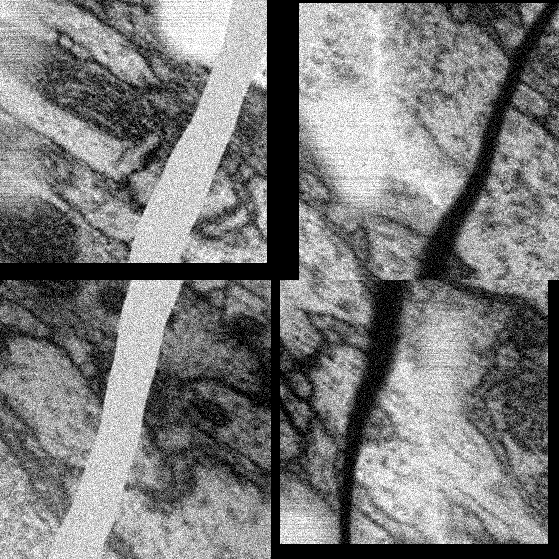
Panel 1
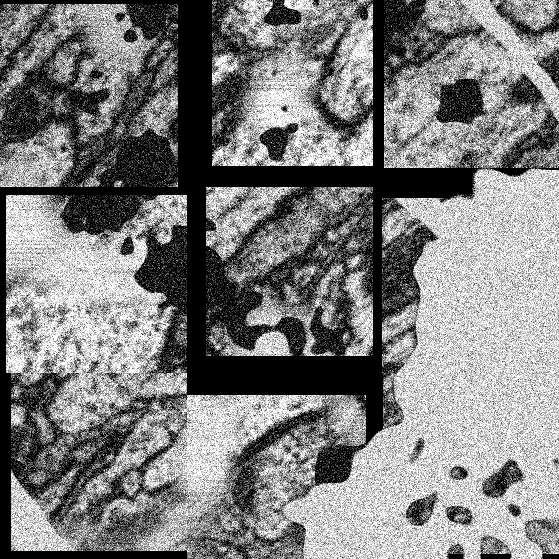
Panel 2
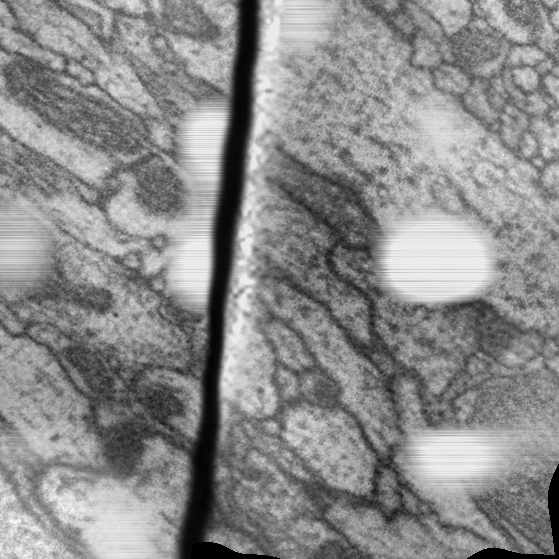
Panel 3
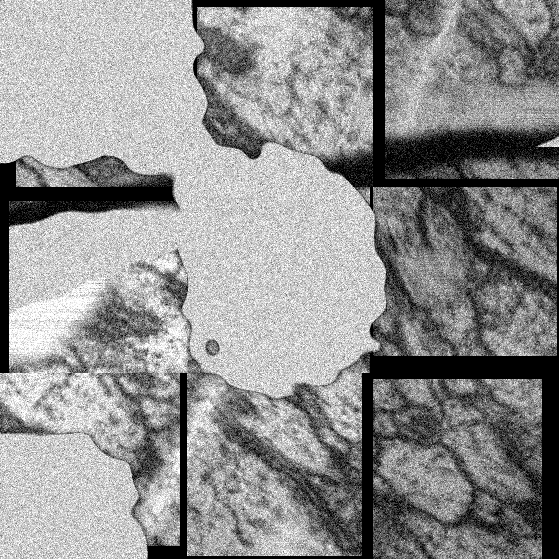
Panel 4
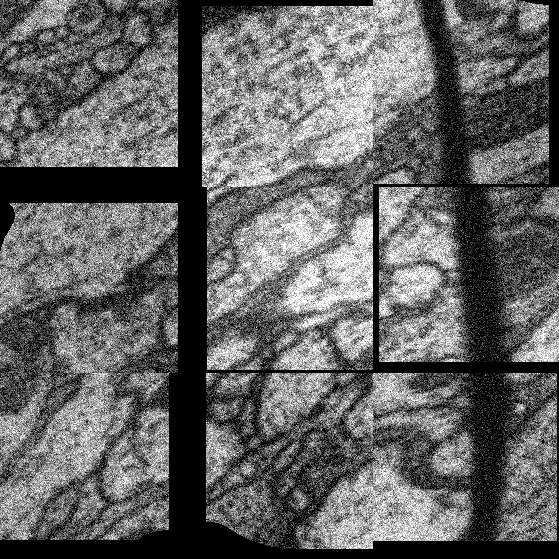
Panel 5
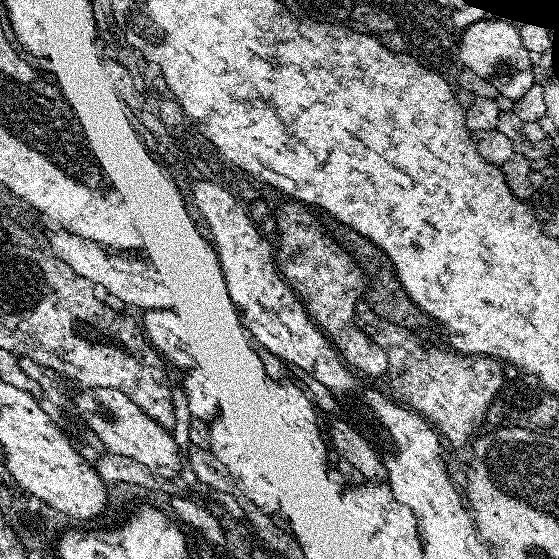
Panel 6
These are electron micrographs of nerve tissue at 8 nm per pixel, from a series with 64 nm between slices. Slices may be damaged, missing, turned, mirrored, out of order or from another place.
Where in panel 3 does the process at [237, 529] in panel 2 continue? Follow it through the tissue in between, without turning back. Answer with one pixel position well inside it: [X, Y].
[479, 361]

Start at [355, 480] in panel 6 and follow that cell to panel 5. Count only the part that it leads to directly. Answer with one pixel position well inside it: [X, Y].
[226, 411]

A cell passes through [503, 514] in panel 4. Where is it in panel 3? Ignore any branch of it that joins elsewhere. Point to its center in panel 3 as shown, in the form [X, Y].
[412, 505]

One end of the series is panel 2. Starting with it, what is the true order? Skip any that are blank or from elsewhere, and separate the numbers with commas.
2, 4, 3, 1, 5, 6

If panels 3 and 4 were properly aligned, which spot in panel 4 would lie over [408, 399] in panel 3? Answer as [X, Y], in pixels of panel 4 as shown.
[506, 429]

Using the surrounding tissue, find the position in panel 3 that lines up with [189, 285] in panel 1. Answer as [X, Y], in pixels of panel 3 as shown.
[137, 270]

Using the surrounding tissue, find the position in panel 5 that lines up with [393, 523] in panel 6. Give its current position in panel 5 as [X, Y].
[128, 451]

